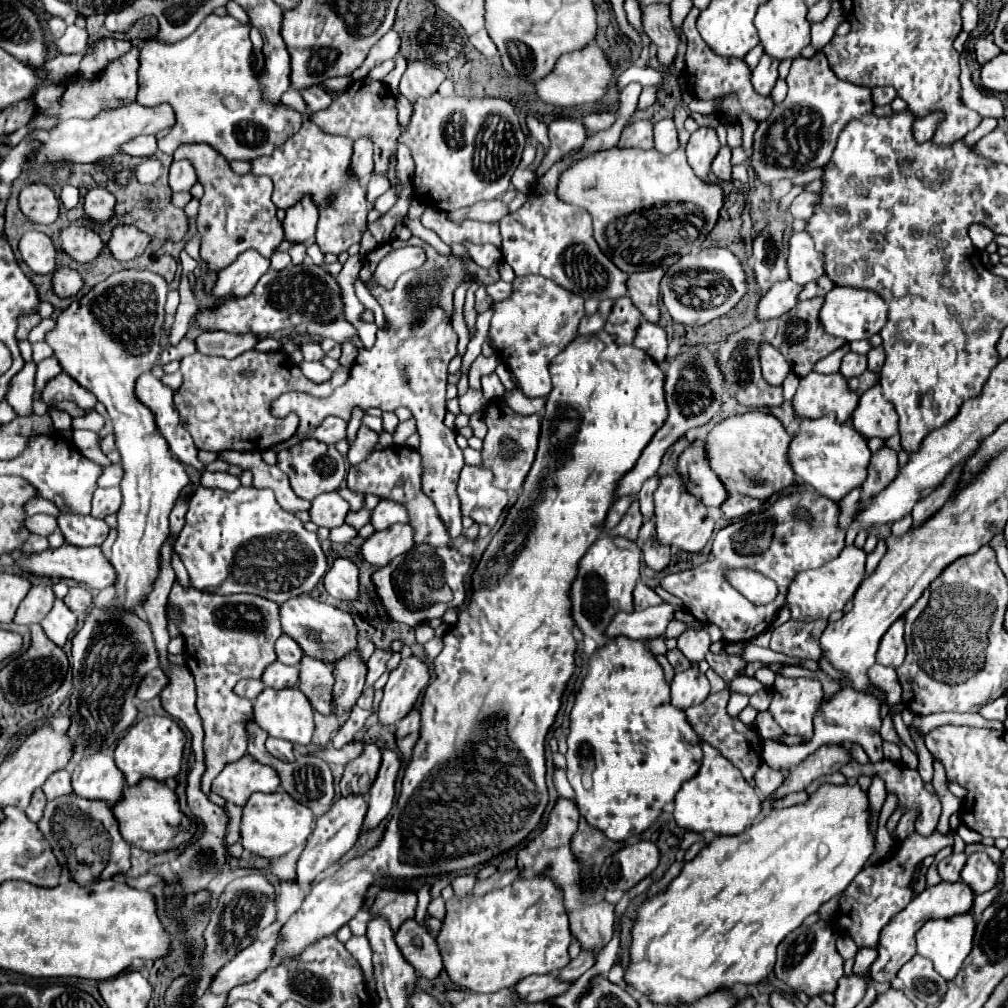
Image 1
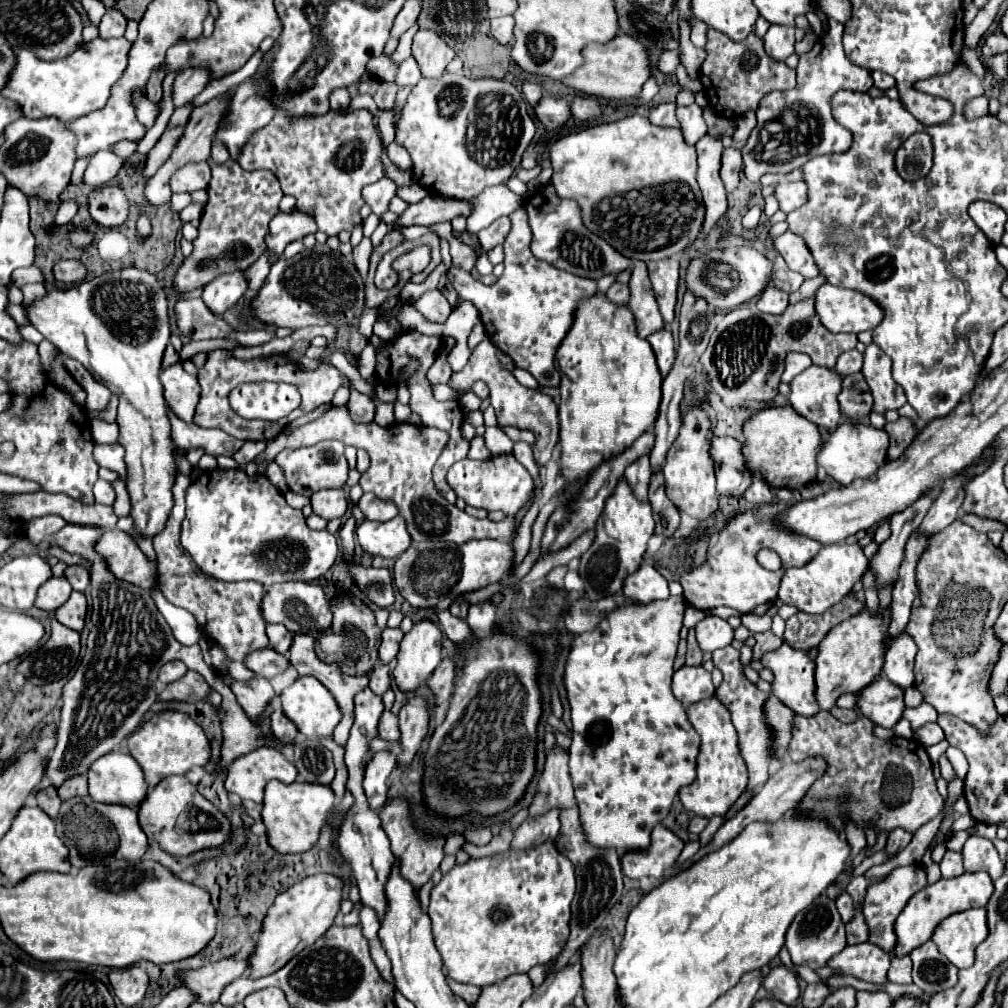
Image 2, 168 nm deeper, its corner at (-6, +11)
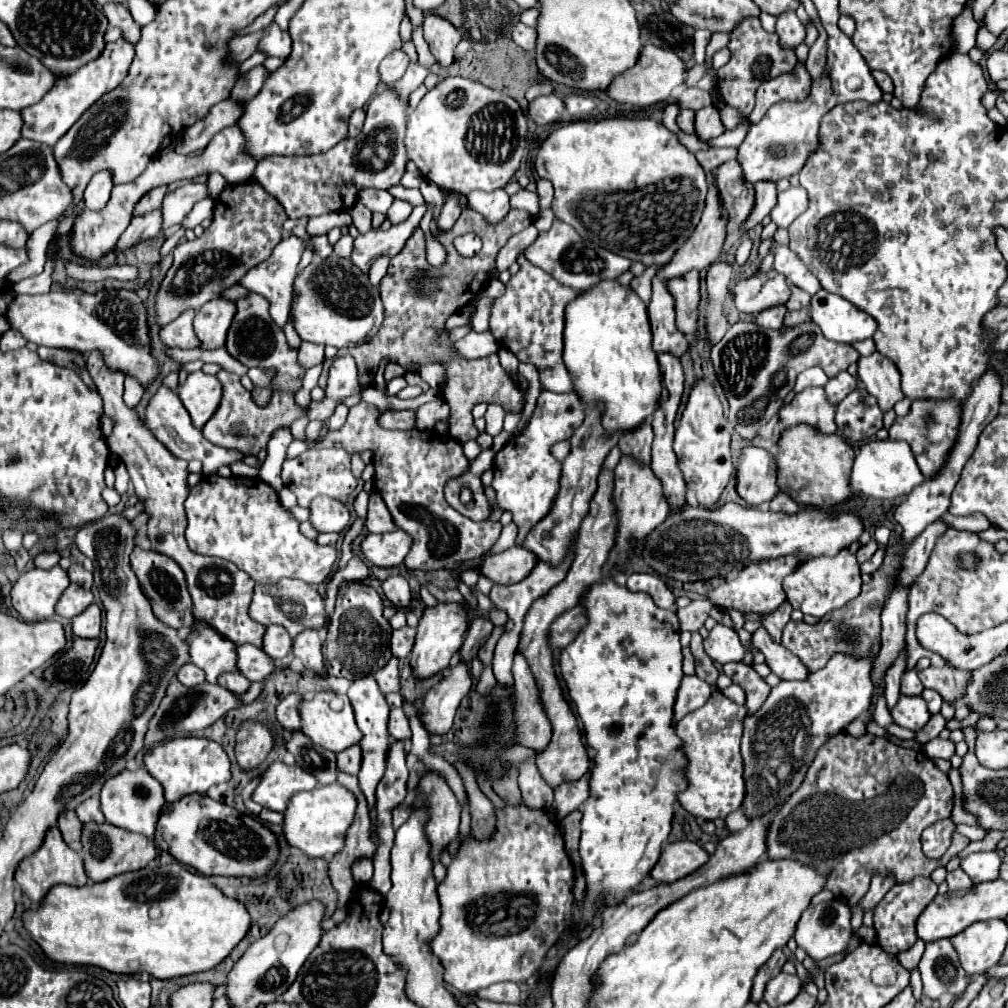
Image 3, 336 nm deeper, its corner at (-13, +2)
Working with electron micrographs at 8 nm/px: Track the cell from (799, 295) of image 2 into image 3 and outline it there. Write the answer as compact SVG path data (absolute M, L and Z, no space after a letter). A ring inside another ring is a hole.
M808 309L806 311L788 311L786 317L784 317L784 327L794 327L794 325L800 325L808 319Z

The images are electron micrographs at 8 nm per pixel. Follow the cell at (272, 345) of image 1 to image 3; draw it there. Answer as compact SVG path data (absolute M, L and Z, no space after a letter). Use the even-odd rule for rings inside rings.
M196 371L190 373L186 383L178 387L178 395L188 409L194 427L202 429L220 405L222 383L212 375Z

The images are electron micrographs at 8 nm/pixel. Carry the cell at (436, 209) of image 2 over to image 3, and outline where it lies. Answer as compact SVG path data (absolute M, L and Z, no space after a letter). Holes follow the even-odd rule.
M418 205L414 207L414 211L410 213L410 217L404 223L392 225L390 231L368 231L366 235L360 235L354 239L354 249L350 255L350 261L364 273L370 271L372 263L382 257L394 257L398 251L402 251L404 243L408 241L408 237L412 235L414 227L418 227L420 219L424 217L426 207Z

